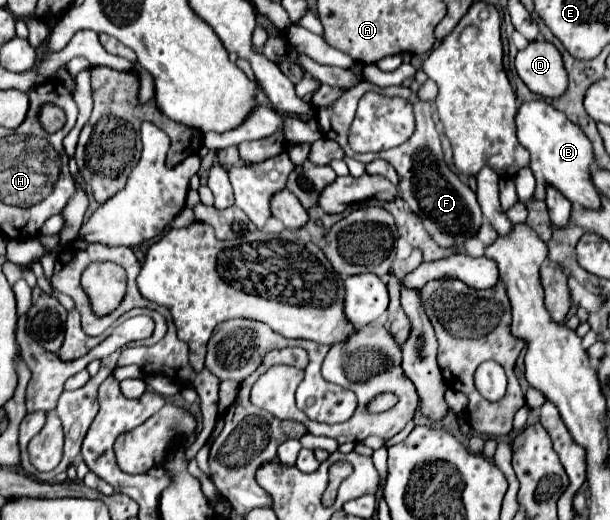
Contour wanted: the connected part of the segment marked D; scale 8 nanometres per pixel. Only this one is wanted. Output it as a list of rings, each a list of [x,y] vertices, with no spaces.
[[[533,40],[515,56],[515,70],[535,94],[557,98],[567,88],[567,72],[559,50],[547,40]]]

